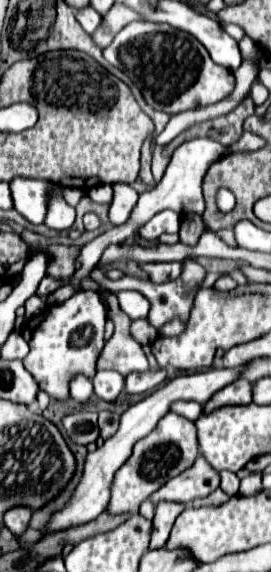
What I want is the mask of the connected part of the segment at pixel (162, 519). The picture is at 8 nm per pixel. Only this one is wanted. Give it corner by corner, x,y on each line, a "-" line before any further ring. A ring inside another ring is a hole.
160,502
156,506
156,514
152,520
152,540
150,540
150,550
162,548
170,536
172,524
178,518
178,514
184,510
182,504
172,504
172,502

